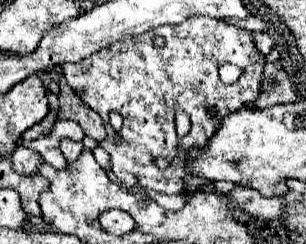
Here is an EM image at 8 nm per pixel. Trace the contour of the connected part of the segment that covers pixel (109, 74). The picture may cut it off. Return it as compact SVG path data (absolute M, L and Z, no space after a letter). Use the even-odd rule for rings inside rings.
M193 16L187 18L181 24L173 26L161 26L151 32L145 32L141 36L115 42L89 58L81 60L79 64L63 64L63 74L67 84L81 96L81 100L97 112L107 128L107 138L99 142L103 150L111 154L111 170L115 172L117 180L131 188L131 186L141 186L141 188L151 188L161 194L191 194L199 190L207 180L193 178L183 170L183 162L175 160L175 152L179 148L193 148L193 146L203 146L215 134L219 128L219 120L231 112L237 112L243 106L251 106L255 96L259 94L261 80L263 80L263 64L265 56L255 48L253 38L247 30L235 28L225 24L223 20L215 18L205 18L205 16ZM223 64L237 64L241 68L241 78L235 84L223 84L217 70ZM175 110L183 110L191 118L191 130L187 136L179 138L175 132ZM109 112L119 112L123 116L123 126L121 126L121 140L117 140L117 132L109 126ZM153 158L169 158L171 164L165 170L159 170L153 164Z

